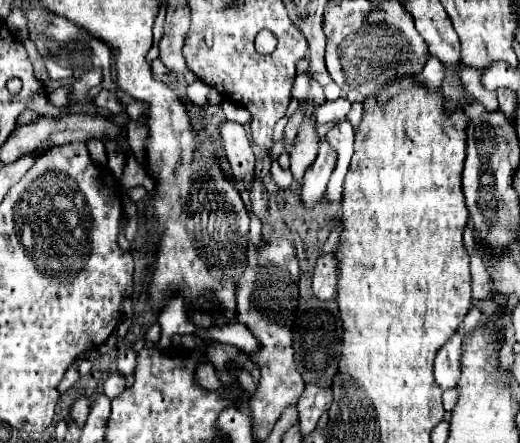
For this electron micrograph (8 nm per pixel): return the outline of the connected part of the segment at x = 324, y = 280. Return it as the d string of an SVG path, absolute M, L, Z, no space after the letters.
M324 255L316 261L314 271L312 271L312 291L320 301L330 301L336 293L336 271L334 271L334 259L332 255Z

